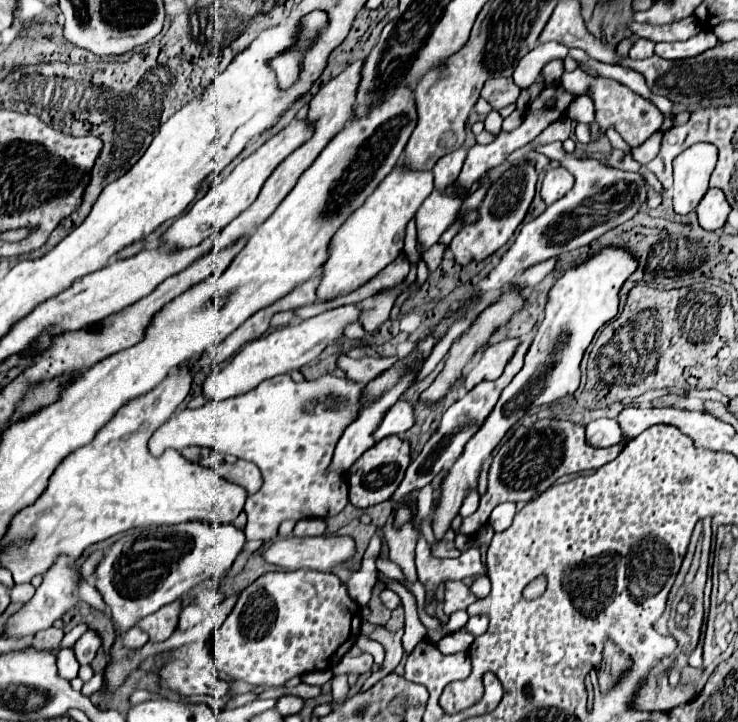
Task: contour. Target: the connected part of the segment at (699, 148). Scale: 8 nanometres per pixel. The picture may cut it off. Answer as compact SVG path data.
M695 143L673 161L675 183L671 187L673 209L679 215L693 211L709 187L709 177L717 163L717 147L713 143Z

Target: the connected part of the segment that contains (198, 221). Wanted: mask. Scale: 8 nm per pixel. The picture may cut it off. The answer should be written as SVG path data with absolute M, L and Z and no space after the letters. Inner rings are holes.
M293 119L285 129L281 129L279 133L275 133L263 147L259 147L251 157L243 159L233 171L231 175L217 183L217 185L211 185L211 189L207 191L207 195L203 199L199 199L189 213L183 213L181 217L175 219L175 223L169 227L167 235L163 237L163 241L167 241L171 247L193 247L197 243L201 243L203 239L207 239L213 231L219 232L221 229L231 223L245 207L249 207L263 183L267 181L267 177L273 173L273 169L287 157L291 155L295 149L299 149L305 141L309 141L309 137L313 135L313 125L309 119Z

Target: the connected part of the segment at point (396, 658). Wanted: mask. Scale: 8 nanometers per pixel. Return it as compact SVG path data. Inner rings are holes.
M381 627L381 629L379 629L377 633L373 633L371 637L377 639L377 641L383 645L386 655L385 661L383 661L383 665L381 665L381 669L379 669L377 673L373 673L373 675L363 683L365 689L369 689L369 685L377 683L381 677L389 675L389 673L397 667L397 663L399 663L403 657L403 643L401 643L403 629L399 629L399 631L395 631L395 633L389 633L385 627Z

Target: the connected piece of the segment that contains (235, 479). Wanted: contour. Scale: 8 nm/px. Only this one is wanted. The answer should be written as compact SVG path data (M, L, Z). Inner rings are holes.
M235 461L235 463L223 463L217 467L217 473L231 481L231 483L237 483L241 487L245 487L245 491L249 495L257 493L263 485L263 477L261 477L261 471L255 467L255 463L249 463L249 461Z

